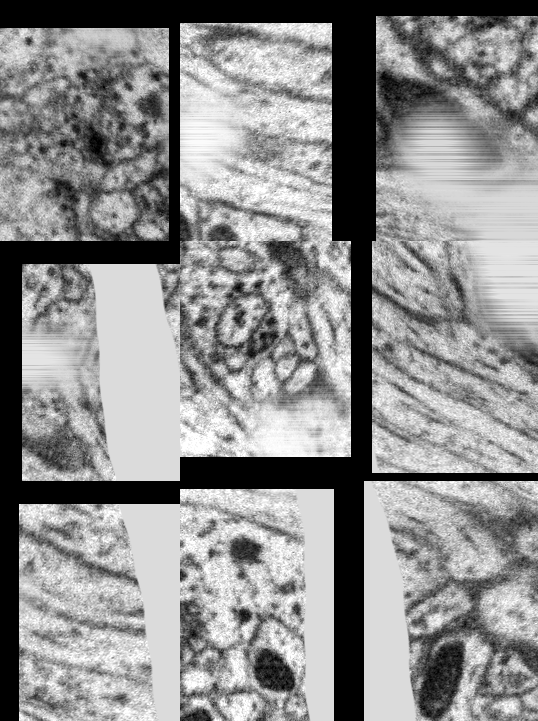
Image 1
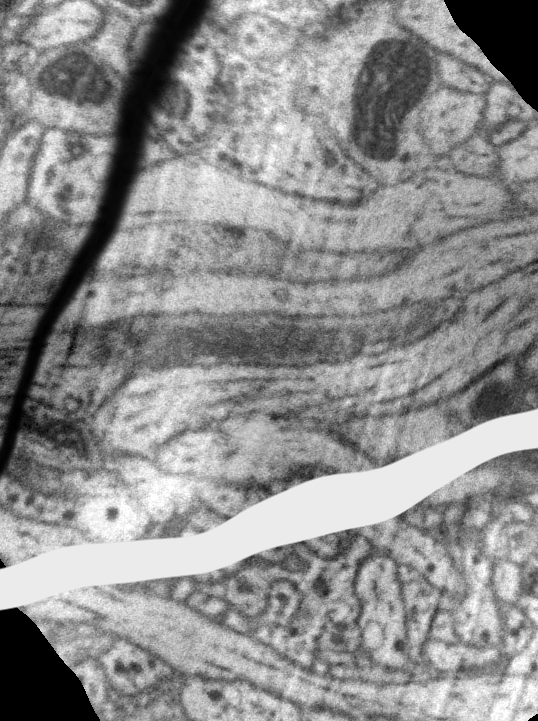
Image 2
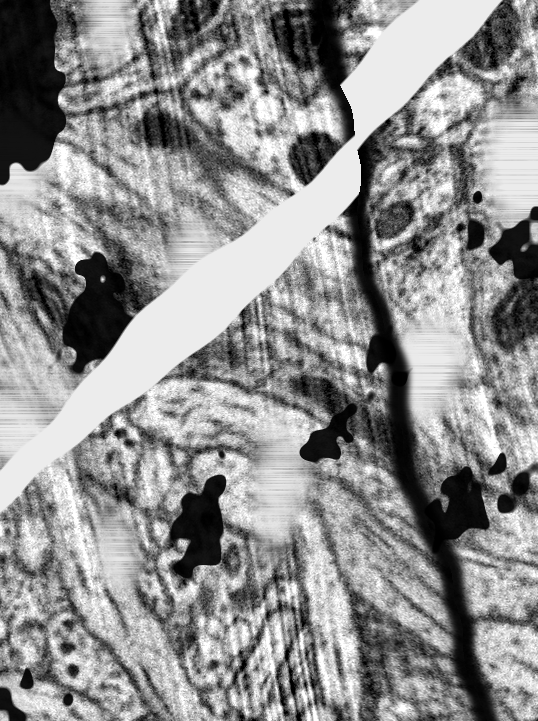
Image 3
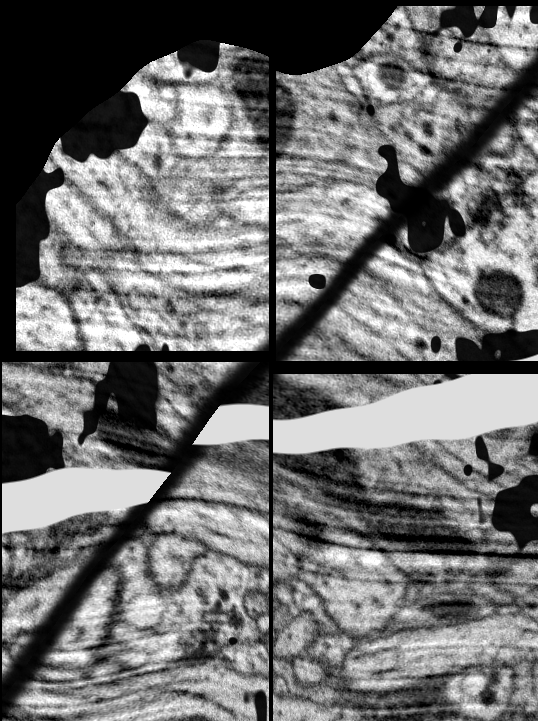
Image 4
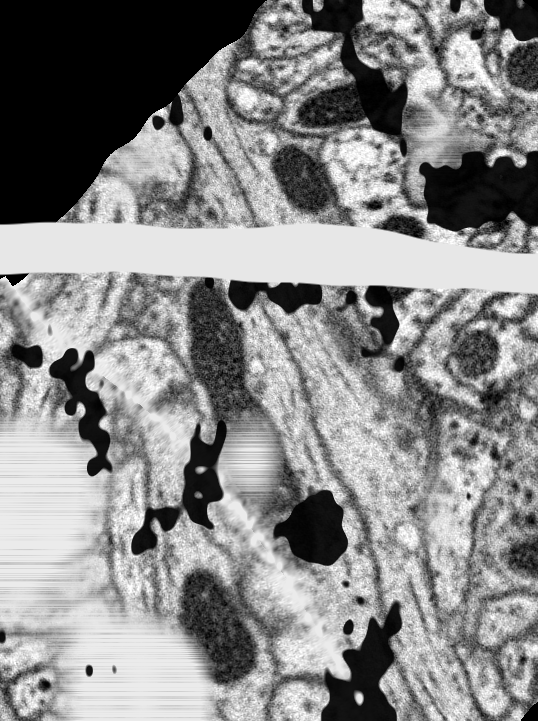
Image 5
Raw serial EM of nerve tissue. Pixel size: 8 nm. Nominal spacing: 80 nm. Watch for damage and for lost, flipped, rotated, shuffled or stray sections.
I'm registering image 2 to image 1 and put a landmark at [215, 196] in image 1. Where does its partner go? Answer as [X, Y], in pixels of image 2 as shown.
[357, 196]

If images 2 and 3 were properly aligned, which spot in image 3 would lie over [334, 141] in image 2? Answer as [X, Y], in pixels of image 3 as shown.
[475, 299]

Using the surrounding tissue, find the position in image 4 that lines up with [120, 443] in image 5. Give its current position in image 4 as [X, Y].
[285, 573]

